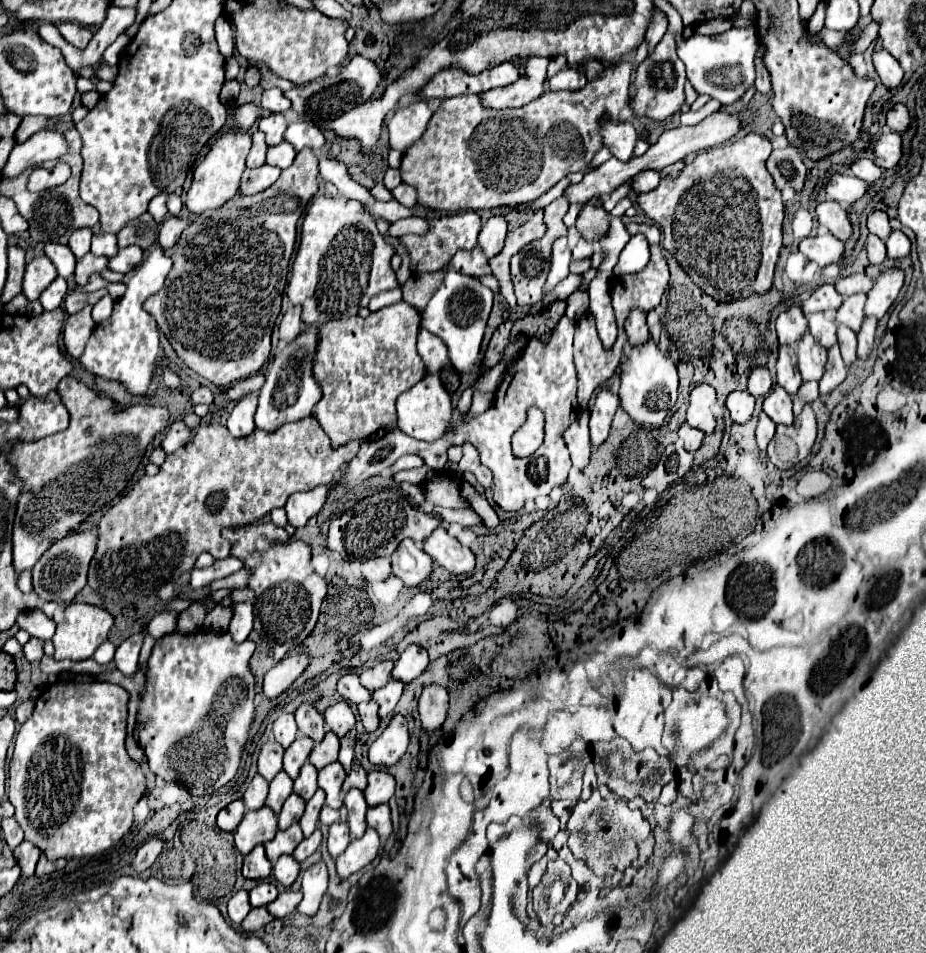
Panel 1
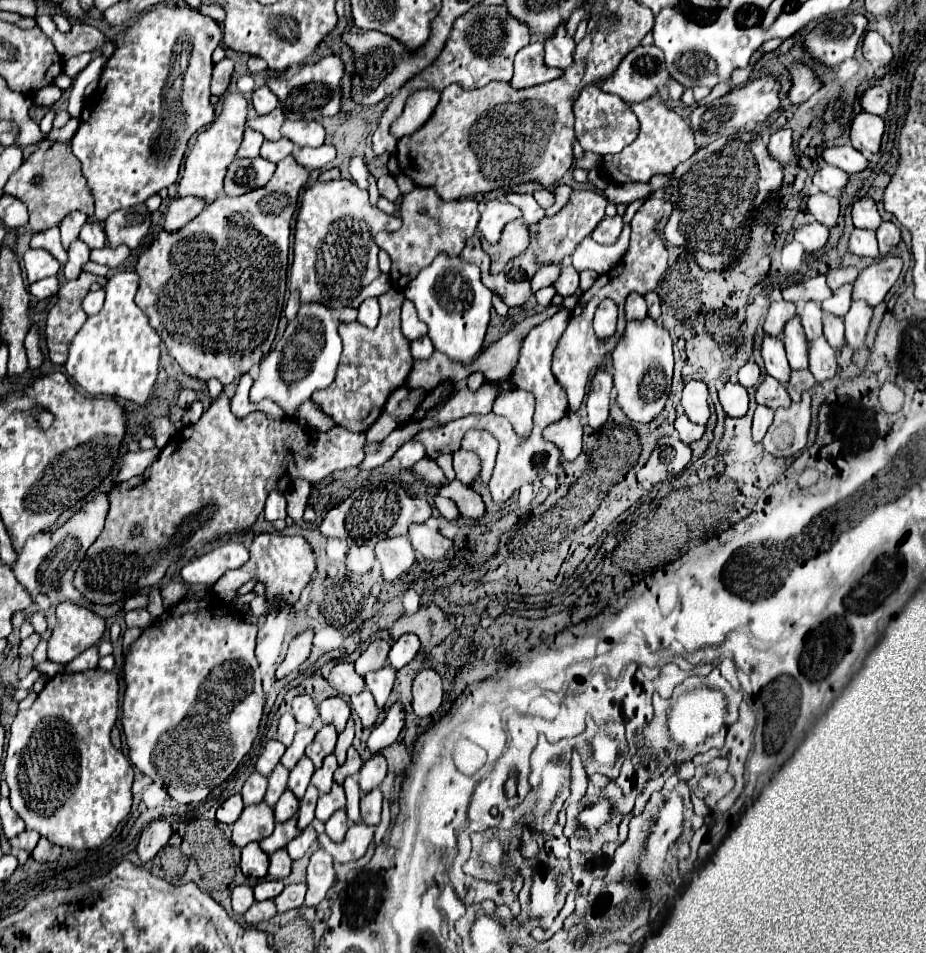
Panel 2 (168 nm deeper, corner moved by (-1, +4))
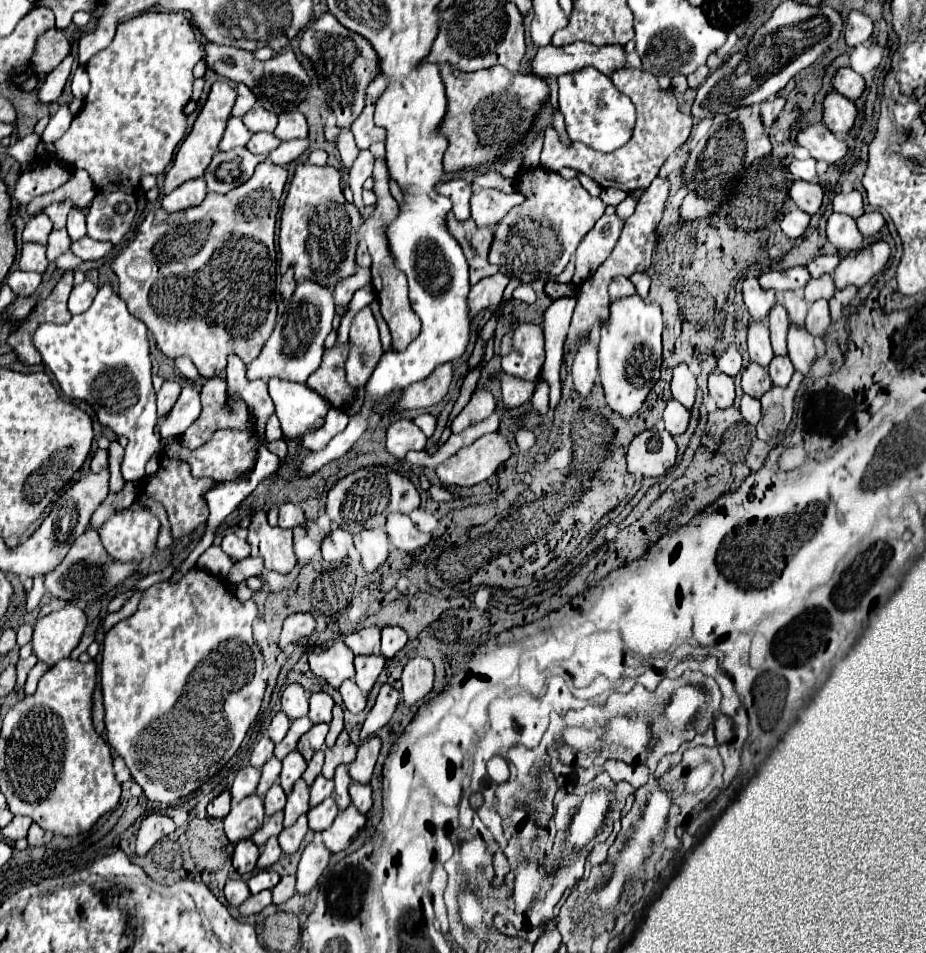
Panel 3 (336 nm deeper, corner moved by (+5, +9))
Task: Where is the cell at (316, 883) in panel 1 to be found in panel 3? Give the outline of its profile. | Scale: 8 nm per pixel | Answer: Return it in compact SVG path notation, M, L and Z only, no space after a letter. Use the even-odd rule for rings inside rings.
M312 841L304 847L302 859L298 863L298 873L296 873L296 877L298 877L296 891L300 895L306 895L316 887L318 879L322 877L322 873L328 867L328 859L330 859L330 851L324 847L324 843Z

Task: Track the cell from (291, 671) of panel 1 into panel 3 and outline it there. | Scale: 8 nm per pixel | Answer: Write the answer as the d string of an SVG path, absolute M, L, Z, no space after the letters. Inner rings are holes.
M294 613L290 615L286 621L284 621L284 627L282 627L282 635L280 635L280 643L278 647L280 649L286 649L288 645L304 639L304 637L310 637L312 631L314 631L314 617L310 613Z

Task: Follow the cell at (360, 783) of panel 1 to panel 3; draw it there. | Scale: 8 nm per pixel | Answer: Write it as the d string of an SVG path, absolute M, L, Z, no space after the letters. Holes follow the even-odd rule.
M342 731L336 745L332 749L326 749L326 763L324 763L324 769L322 769L322 775L326 779L332 779L334 777L334 769L338 765L350 765L356 757L356 745L350 741L348 733Z

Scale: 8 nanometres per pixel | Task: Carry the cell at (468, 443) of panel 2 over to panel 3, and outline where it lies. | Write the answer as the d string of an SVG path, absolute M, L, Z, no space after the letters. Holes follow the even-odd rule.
M476 387L470 403L452 421L452 427L450 427L452 433L462 433L466 427L488 419L494 413L494 407L496 407L496 401L494 401L492 393L482 387Z

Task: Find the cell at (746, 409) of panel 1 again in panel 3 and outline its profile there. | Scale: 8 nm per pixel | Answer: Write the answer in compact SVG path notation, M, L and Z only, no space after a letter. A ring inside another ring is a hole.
M714 371L708 377L708 389L710 389L710 397L716 401L716 405L720 409L728 409L734 403L734 379L728 377L722 371Z

